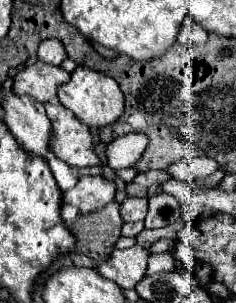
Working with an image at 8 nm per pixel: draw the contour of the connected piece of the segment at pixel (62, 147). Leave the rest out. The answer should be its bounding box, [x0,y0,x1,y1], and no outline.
[45,104,101,168]

